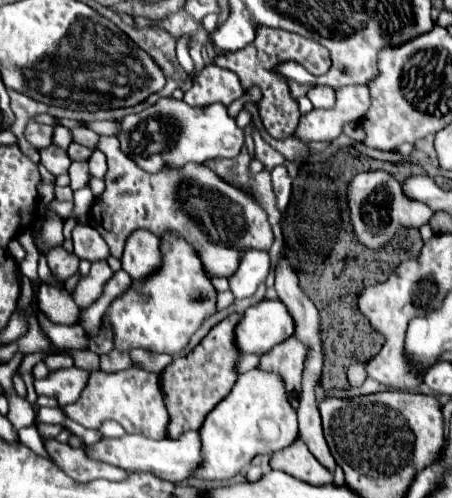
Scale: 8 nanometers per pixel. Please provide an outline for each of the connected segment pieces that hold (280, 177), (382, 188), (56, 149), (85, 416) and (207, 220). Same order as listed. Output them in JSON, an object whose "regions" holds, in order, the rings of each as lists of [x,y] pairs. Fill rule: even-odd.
{"regions":[[[[280,164],[272,170],[272,190],[276,196],[276,206],[280,206],[280,212],[284,212],[288,206],[290,194],[292,194],[292,178],[284,164]]],[[[386,170],[356,174],[348,184],[346,192],[348,192],[348,210],[354,226],[354,236],[368,250],[382,250],[386,244],[390,244],[396,238],[400,230],[408,230],[410,224],[426,224],[434,214],[430,208],[426,208],[426,204],[408,200],[400,190],[398,180]]],[[[50,146],[50,148],[44,148],[40,152],[42,156],[42,164],[54,174],[54,176],[60,176],[68,170],[70,166],[70,158],[68,158],[68,150],[66,148],[60,148],[60,146]]],[[[132,366],[122,372],[94,372],[84,386],[80,398],[68,406],[64,406],[64,412],[70,420],[86,426],[86,428],[100,428],[104,420],[116,420],[124,428],[142,432],[146,438],[164,438],[166,432],[166,420],[168,412],[162,400],[160,390],[160,378],[158,374],[146,372],[140,366]]],[[[100,135],[96,149],[106,155],[108,169],[104,194],[98,198],[100,202],[94,200],[88,222],[102,234],[112,256],[122,256],[126,236],[138,228],[146,228],[156,236],[162,236],[164,230],[180,232],[198,250],[210,276],[232,276],[238,268],[238,252],[242,248],[270,250],[274,242],[272,226],[266,208],[252,192],[224,182],[202,164],[186,164],[178,172],[166,168],[166,172],[148,174],[132,158],[126,158],[115,137]]]]}

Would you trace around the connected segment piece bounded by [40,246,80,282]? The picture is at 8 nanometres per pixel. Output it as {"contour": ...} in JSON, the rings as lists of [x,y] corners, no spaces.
{"contour":[[[54,246],[46,252],[40,252],[40,256],[44,256],[48,260],[48,266],[50,270],[64,282],[68,280],[70,276],[74,276],[78,272],[78,264],[80,264],[80,258],[74,254],[74,252],[66,252],[64,246]]]}

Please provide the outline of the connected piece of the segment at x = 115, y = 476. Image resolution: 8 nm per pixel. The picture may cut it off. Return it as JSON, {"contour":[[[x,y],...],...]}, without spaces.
{"contour":[[[46,444],[46,452],[50,460],[76,482],[92,482],[98,478],[120,482],[128,478],[128,472],[122,468],[90,460],[84,450],[72,450],[68,444]]]}

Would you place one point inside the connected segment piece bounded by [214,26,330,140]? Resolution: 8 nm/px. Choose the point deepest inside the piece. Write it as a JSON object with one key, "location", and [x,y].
{"location":[254,64]}

